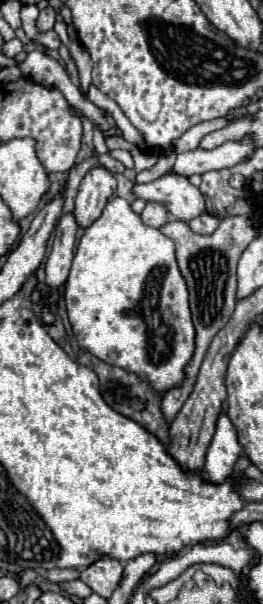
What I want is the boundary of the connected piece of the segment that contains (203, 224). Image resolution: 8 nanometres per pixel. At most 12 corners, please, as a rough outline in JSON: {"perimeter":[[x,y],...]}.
{"perimeter":[[201,214],[189,222],[197,234],[211,234],[219,228],[219,218]]}

